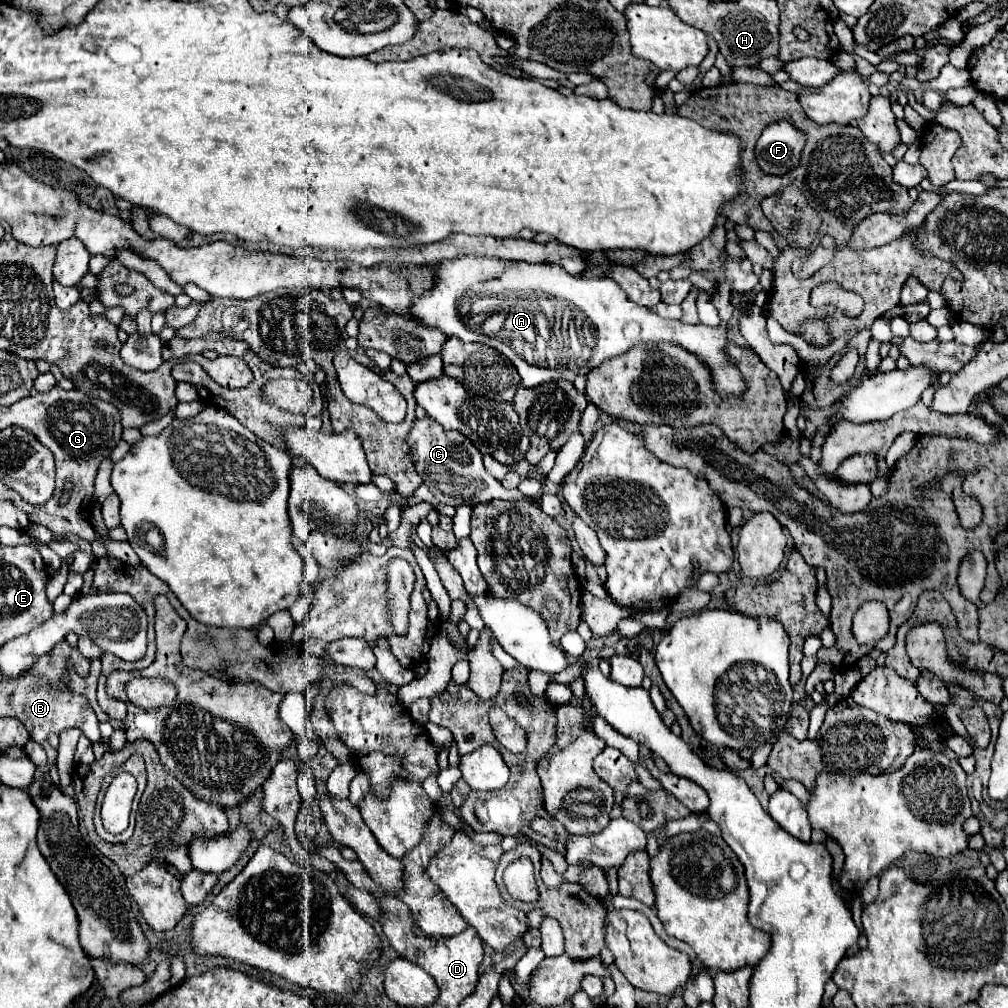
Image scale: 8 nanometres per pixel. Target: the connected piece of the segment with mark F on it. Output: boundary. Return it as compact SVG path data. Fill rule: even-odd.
M786 121L768 125L756 143L756 161L768 175L784 175L800 161L804 135Z

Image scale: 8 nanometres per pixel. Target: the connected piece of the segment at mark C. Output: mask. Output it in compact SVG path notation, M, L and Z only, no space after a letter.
M432 417L414 421L408 433L408 447L410 447L410 459L418 475L422 477L424 485L430 489L430 493L436 497L438 503L446 503L452 507L460 507L460 505L474 507L492 499L508 499L508 501L524 499L524 495L518 489L514 491L504 489L502 483L496 481L484 469L482 453L478 453L478 449L466 435L458 431L446 431Z

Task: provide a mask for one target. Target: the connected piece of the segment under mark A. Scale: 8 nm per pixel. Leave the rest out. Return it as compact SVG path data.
M484 255L446 259L434 267L434 285L412 299L408 313L428 329L442 329L464 343L478 341L498 349L518 369L524 387L552 379L574 381L602 361L646 341L674 341L694 353L710 367L720 395L738 395L746 387L740 371L724 355L726 325L684 325L662 319L648 307L632 303L616 281L576 279L560 265L532 265Z

